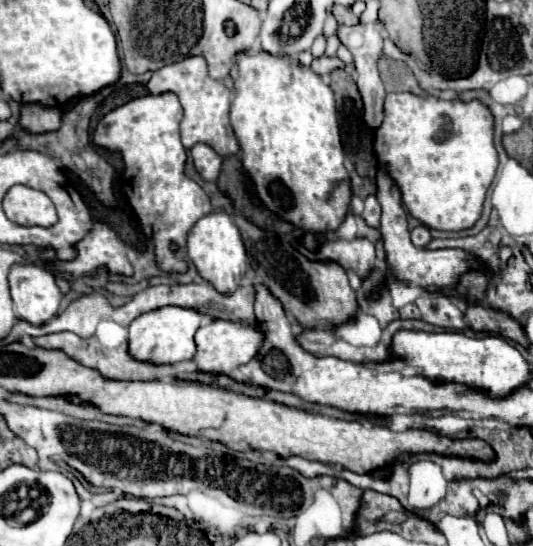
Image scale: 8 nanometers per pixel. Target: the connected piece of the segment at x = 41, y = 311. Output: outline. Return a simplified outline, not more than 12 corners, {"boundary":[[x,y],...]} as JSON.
{"boundary":[[36,263],[14,265],[8,281],[18,319],[58,315],[60,287]]}

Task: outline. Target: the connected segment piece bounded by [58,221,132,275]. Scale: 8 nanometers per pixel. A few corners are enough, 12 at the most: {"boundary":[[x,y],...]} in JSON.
{"boundary":[[106,223],[76,245],[74,261],[60,271],[92,275],[106,265],[132,275],[126,245]]}

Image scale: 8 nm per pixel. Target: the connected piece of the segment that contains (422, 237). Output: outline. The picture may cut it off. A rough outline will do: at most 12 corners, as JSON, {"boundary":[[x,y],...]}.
{"boundary":[[426,225],[412,229],[412,243],[426,247],[430,229]]}

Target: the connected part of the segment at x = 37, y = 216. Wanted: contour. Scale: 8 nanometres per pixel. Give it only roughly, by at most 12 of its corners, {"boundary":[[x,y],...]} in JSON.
{"boundary":[[12,187],[6,213],[20,225],[50,227],[56,209],[46,193]]}

